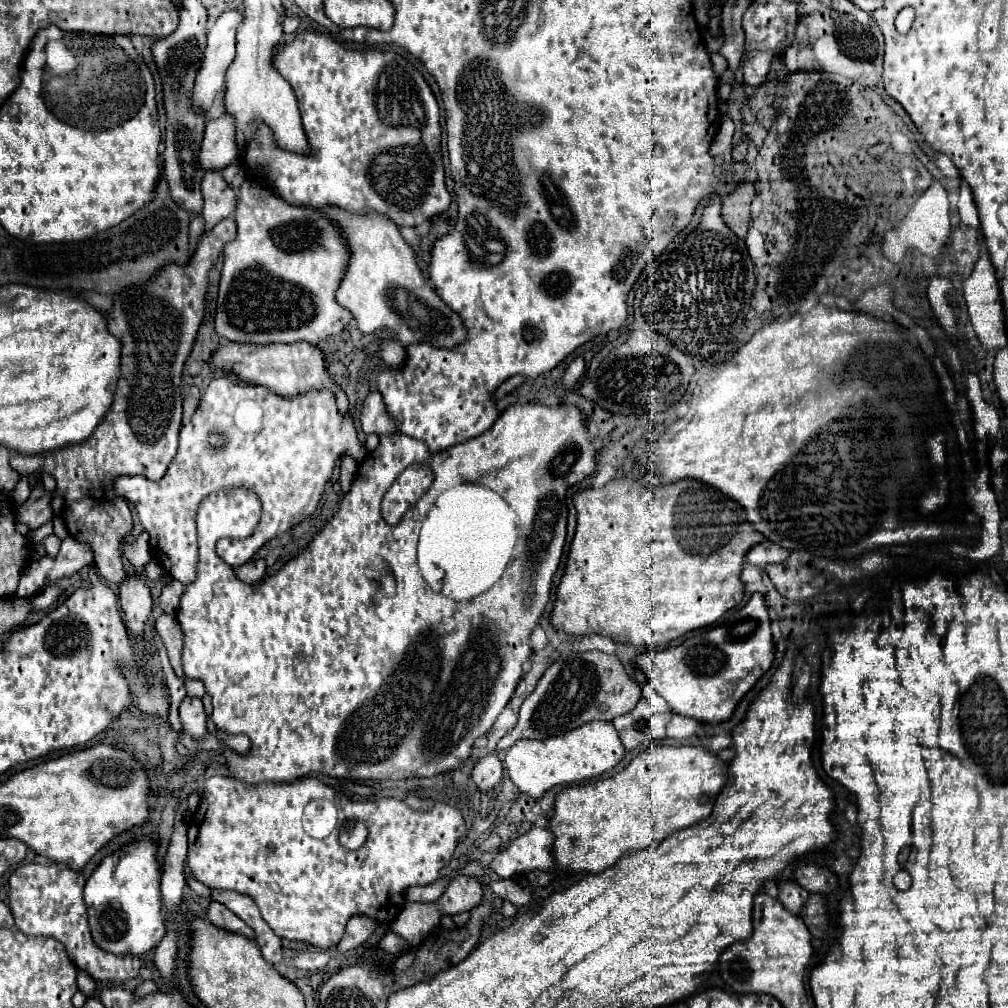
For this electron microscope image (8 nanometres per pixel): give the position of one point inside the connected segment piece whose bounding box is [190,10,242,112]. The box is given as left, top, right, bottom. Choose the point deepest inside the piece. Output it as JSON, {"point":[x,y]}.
{"point":[220,48]}

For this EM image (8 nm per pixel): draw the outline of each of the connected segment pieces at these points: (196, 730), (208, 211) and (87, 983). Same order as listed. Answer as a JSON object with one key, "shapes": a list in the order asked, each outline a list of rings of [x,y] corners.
{"shapes":[[[[186,696],[180,704],[180,720],[184,724],[186,734],[192,734],[196,739],[206,738],[207,715],[202,700]]],[[[206,172],[202,180],[202,198],[204,198],[204,210],[202,216],[206,220],[204,232],[210,232],[220,220],[232,216],[236,208],[236,192],[228,188],[228,184],[222,180],[220,172]]],[[[78,972],[78,988],[80,992],[84,992],[88,998],[94,996],[94,990],[96,990],[96,982],[86,974],[86,972]]]]}

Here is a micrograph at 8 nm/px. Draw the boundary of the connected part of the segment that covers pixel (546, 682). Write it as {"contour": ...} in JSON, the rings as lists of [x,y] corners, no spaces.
{"contour":[[[600,650],[568,654],[544,672],[534,692],[520,708],[516,728],[500,740],[498,748],[508,750],[520,738],[550,738],[566,734],[592,720],[610,722],[616,716],[628,714],[638,704],[640,696],[642,688],[626,674],[616,654],[604,654]]]}

